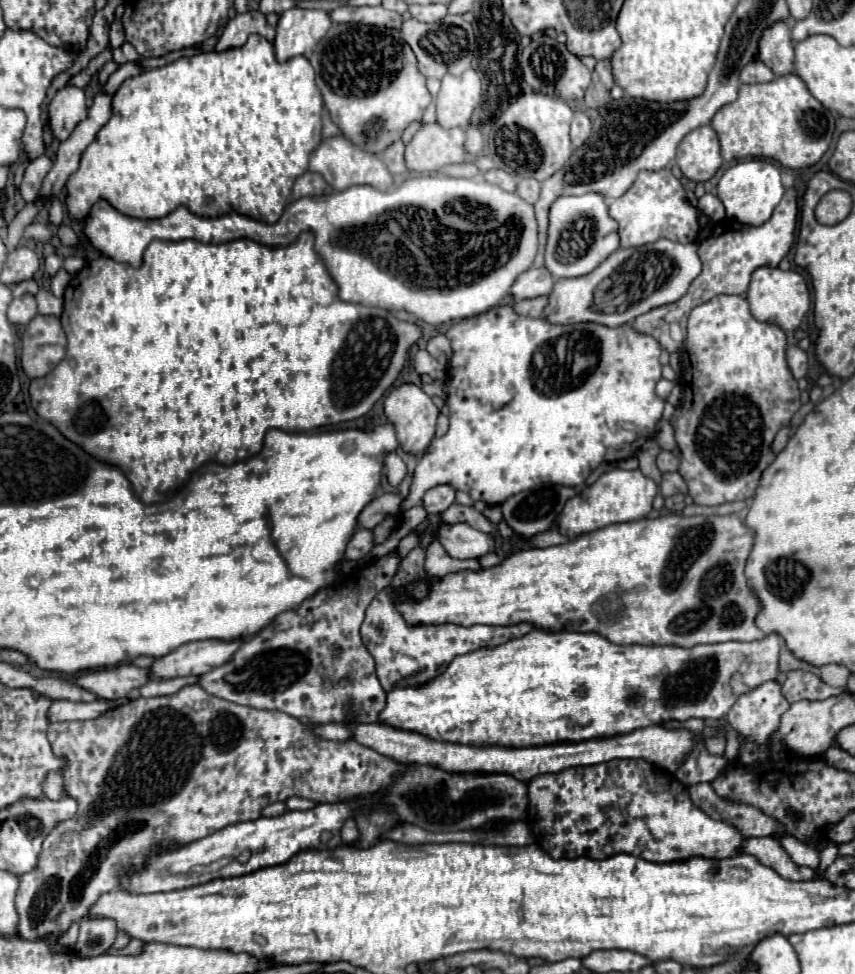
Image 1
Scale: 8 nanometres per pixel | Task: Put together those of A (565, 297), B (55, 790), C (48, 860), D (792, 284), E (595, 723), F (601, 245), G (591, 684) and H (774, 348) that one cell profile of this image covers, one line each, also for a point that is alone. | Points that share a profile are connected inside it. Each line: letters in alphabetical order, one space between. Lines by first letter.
A
B
C
D
E G
F
H

